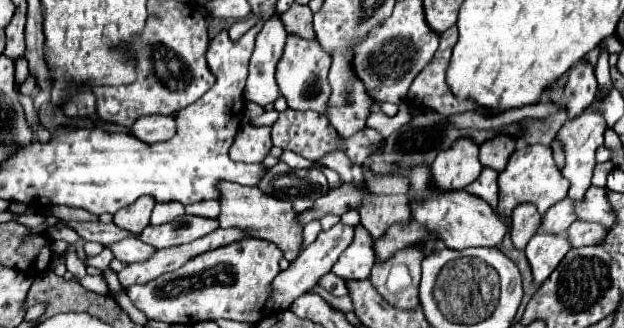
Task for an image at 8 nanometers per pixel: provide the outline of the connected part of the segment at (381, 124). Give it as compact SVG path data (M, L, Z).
M406 103L400 105L398 115L394 115L394 117L384 115L384 113L380 111L380 107L374 105L374 109L372 109L370 117L368 117L368 127L380 131L382 137L388 137L390 133L394 133L394 131L398 131L400 127L404 127L406 123L410 123L410 119L412 119L412 113L410 113L410 109L408 109Z

